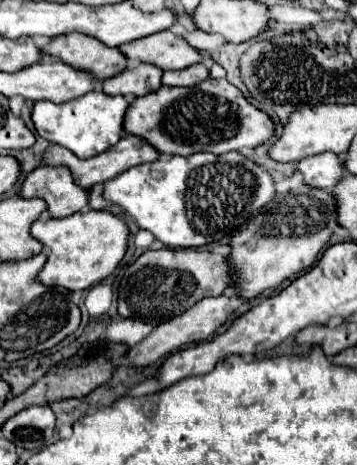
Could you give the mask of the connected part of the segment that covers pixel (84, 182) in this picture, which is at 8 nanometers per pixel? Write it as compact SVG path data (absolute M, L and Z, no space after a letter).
M126 133L124 139L120 139L120 143L116 143L116 147L110 147L108 151L104 151L104 155L96 155L96 157L92 157L92 159L80 159L80 157L72 155L72 151L68 151L66 147L50 145L48 151L44 153L44 163L48 163L48 165L66 165L66 167L72 171L76 185L82 187L82 189L90 189L90 187L94 187L96 183L106 183L106 181L118 177L120 173L128 171L128 169L134 167L134 165L156 161L158 155L160 155L160 153L156 151L156 147L152 147L148 141L144 141L144 139L138 137L138 135Z

